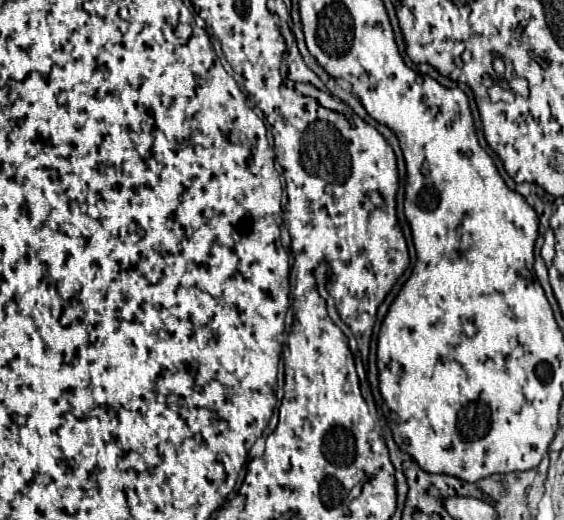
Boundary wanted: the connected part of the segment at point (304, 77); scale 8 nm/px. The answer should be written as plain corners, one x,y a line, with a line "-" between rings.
294,42
288,49
287,78
289,78
289,80
293,80
293,82
311,84
313,76
317,76
317,74
309,70
309,67
305,64
300,55
297,43

